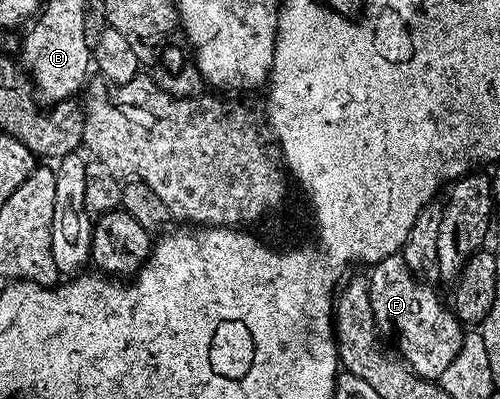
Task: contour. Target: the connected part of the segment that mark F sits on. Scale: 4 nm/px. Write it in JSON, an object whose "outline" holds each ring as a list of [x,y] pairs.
{"outline":[[[399,253],[378,259],[376,263],[370,264],[368,271],[371,272],[365,276],[365,282],[376,332],[383,337],[388,335],[395,342],[394,350],[416,375],[432,381],[440,380],[445,369],[449,367],[449,361],[453,361],[453,357],[459,352],[465,334],[454,310],[444,300],[444,304],[439,300],[438,293],[429,284],[418,279],[419,275],[407,267]]]}

